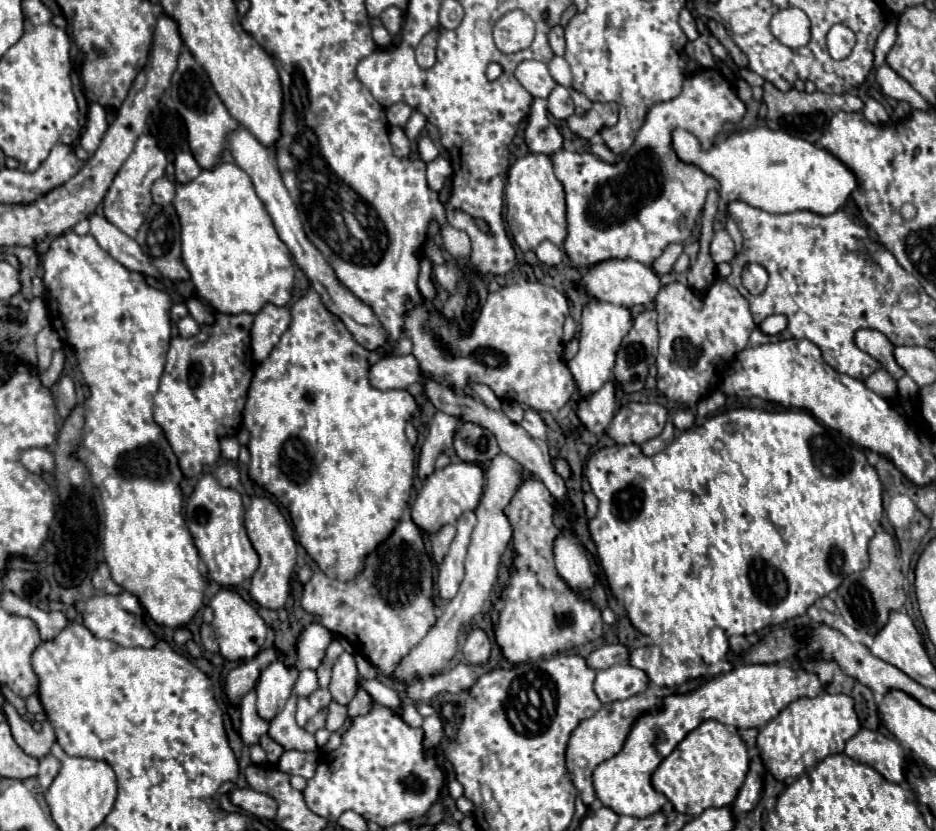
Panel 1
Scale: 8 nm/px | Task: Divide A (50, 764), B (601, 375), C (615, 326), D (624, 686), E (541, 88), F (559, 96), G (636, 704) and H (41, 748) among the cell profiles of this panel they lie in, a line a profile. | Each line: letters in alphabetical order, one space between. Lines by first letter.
A
B C
D
E
F
G
H

